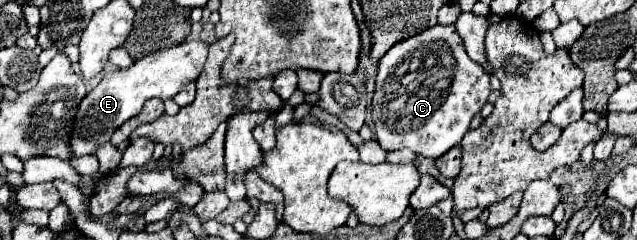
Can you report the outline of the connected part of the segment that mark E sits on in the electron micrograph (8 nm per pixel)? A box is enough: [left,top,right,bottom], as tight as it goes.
[71,40,207,158]

